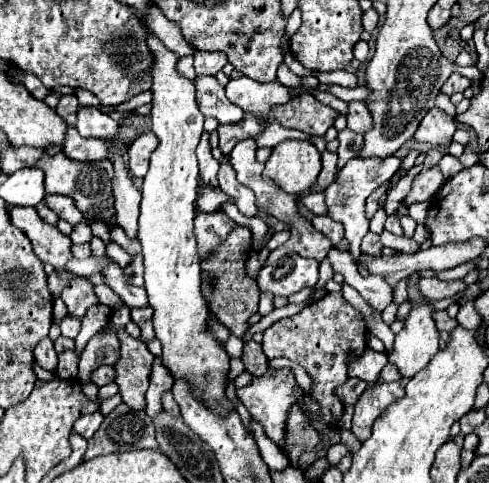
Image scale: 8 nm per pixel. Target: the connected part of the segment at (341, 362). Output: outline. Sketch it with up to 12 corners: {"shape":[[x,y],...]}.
{"shape":[[327,293],[263,335],[313,379],[307,397],[339,429],[347,353],[363,353],[365,321]]}

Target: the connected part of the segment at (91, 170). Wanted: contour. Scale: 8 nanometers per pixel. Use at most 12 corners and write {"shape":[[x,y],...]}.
{"shape":[[43,155],[45,189],[81,213],[113,199],[109,159],[75,163]]}

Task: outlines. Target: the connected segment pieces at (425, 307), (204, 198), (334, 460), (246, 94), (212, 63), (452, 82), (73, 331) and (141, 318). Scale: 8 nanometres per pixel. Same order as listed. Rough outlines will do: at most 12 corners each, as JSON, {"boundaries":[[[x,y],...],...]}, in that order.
{"boundaries":[[[419,273],[407,277],[411,311],[389,361],[405,377],[439,351],[439,329]],[[211,187],[199,189],[197,207],[203,211],[221,209],[223,201],[231,201]],[[345,445],[329,447],[327,459],[331,465],[337,465],[343,455],[349,453]],[[249,77],[227,83],[227,99],[251,113],[291,99],[279,81]],[[195,51],[195,73],[217,75],[223,51]],[[459,73],[443,83],[441,93],[463,93],[471,83]],[[75,317],[61,321],[61,335],[75,339],[81,329],[81,321]],[[151,307],[131,309],[143,343],[155,339]]]}

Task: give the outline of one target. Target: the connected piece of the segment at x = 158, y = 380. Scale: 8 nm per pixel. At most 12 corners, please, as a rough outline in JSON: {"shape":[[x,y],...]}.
{"shape":[[155,357],[145,413],[155,419],[163,411],[161,397],[171,391],[173,375]]}

